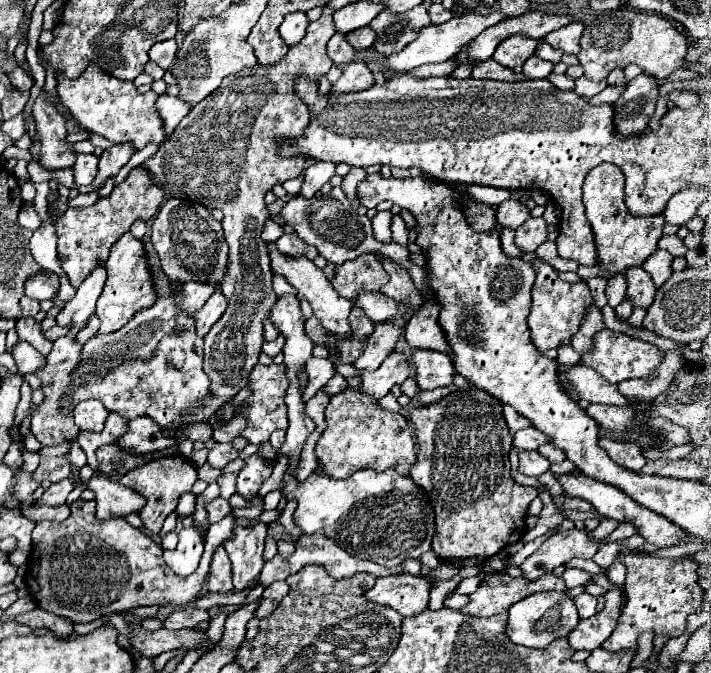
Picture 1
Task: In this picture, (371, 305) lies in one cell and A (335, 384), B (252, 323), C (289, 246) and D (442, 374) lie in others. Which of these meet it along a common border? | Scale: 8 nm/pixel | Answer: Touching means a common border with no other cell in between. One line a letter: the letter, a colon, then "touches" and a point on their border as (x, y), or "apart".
A: apart
B: apart
C: apart
D: apart

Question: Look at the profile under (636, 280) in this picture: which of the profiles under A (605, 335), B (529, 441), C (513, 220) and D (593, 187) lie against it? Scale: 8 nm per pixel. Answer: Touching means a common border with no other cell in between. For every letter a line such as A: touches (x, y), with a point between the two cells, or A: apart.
A: apart
B: apart
C: apart
D: touches (632, 266)

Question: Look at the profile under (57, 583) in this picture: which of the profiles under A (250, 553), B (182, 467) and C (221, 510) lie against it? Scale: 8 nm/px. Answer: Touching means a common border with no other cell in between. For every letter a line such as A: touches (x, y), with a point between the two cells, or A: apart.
A: touches (231, 535)
B: touches (149, 533)
C: touches (221, 519)

